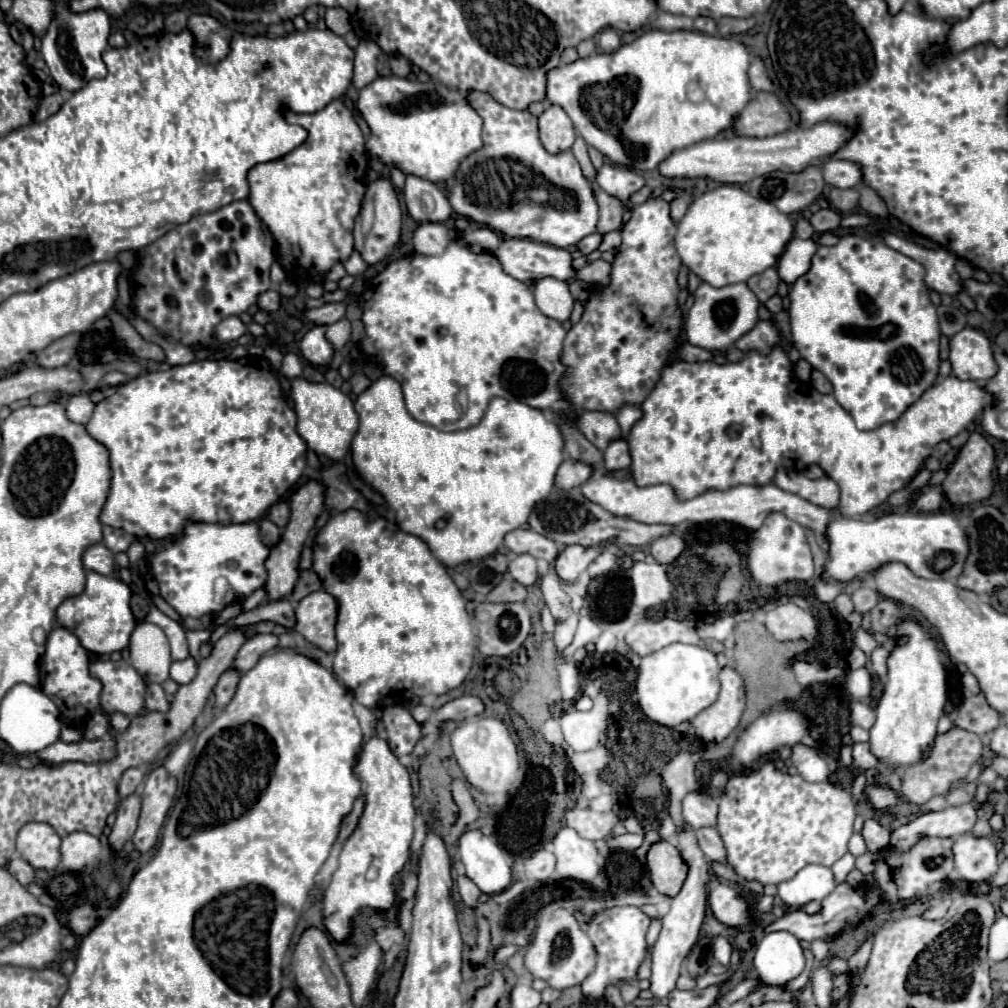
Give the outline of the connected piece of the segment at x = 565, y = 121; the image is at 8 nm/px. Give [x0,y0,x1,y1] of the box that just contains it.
[539,105,573,155]

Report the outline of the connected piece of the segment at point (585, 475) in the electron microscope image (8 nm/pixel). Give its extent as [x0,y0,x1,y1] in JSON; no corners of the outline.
[555,459,593,489]

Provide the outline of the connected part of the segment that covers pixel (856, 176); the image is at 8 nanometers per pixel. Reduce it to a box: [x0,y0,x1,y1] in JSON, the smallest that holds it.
[823,159,863,189]

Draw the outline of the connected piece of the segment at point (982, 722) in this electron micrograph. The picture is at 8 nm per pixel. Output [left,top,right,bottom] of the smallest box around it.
[953,693,999,733]

